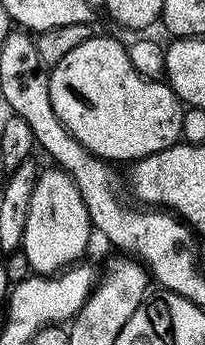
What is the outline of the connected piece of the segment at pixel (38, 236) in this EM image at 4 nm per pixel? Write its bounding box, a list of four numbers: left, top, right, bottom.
[21,168,93,275]

